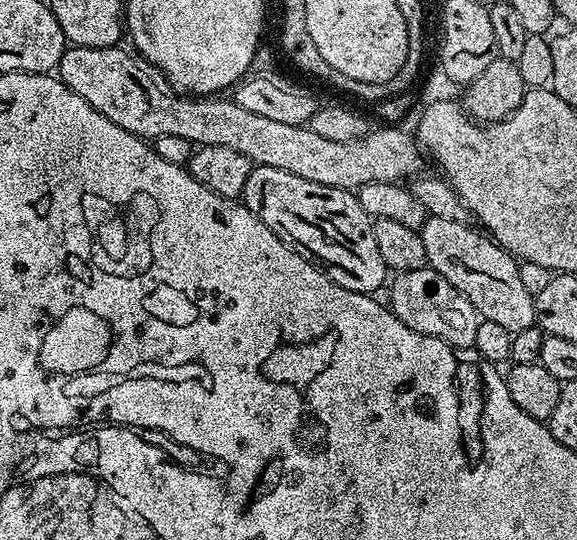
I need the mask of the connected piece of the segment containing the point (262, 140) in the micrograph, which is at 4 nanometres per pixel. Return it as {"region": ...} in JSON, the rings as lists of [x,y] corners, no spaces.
{"region":[[[118,45],[67,46],[58,62],[56,75],[64,85],[68,85],[68,89],[72,89],[72,93],[80,93],[80,97],[84,97],[84,101],[88,101],[88,105],[92,105],[96,113],[104,113],[104,117],[108,117],[108,121],[116,121],[120,129],[128,129],[128,133],[140,135],[147,141],[153,141],[156,136],[164,133],[172,133],[175,137],[184,137],[192,145],[228,145],[228,149],[244,153],[244,157],[248,157],[250,162],[257,166],[284,169],[284,173],[296,173],[296,177],[304,177],[304,181],[316,181],[316,185],[328,185],[345,191],[354,191],[372,181],[406,181],[423,170],[424,152],[417,138],[411,132],[409,135],[408,132],[401,131],[401,126],[382,125],[379,126],[379,131],[367,130],[366,134],[356,141],[328,141],[309,125],[284,125],[251,113],[249,109],[240,109],[240,105],[236,105],[230,97],[187,97],[170,89],[162,91],[163,84],[151,74],[147,64],[137,54],[129,50],[121,51],[120,48]]]}

